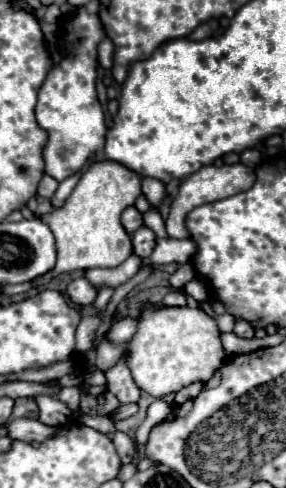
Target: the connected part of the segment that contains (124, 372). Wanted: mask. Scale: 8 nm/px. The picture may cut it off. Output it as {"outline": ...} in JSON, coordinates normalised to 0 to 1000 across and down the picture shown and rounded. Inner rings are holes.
{"outline":[[[441,721],[420,730],[420,738],[385,758],[371,758],[371,779],[378,779],[378,799],[392,807],[406,807],[406,816],[420,824],[434,824],[434,828],[441,824],[483,824],[490,795],[462,779]]]}

